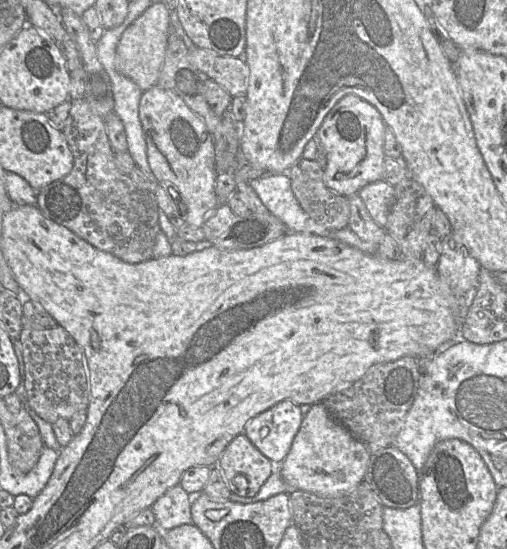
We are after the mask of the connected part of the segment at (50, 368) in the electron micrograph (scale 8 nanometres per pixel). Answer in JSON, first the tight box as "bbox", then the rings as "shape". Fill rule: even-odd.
{"bbox":[20,325,90,425],"shape":[[[57,325],[47,329],[23,328],[20,335],[24,360],[25,389],[28,404],[39,417],[53,425],[59,419],[70,420],[79,412],[87,411],[90,401],[90,376],[83,349],[73,337]]]}

